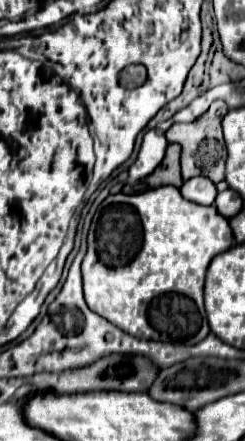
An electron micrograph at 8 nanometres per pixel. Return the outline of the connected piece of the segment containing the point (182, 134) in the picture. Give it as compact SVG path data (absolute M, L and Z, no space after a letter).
M217 100L211 104L211 108L199 116L191 124L173 124L167 130L167 140L181 144L181 174L183 180L189 180L193 176L207 176L213 182L221 182L225 178L225 158L227 158L227 148L223 142L223 132L221 132L221 120L227 114L227 104L223 100Z

